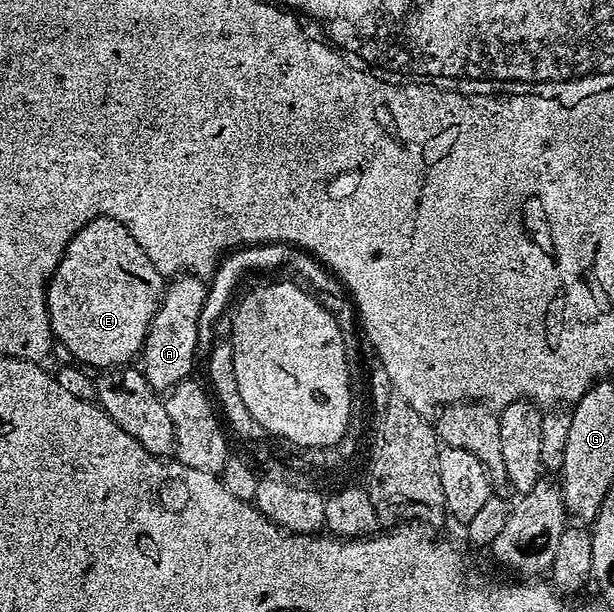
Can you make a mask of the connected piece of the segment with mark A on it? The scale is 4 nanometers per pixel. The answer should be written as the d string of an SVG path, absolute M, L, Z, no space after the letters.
M178 274L165 285L162 301L150 323L146 341L142 344L140 367L146 380L159 394L169 393L181 380L187 379L194 368L198 350L198 319L204 310L208 284L203 277Z

